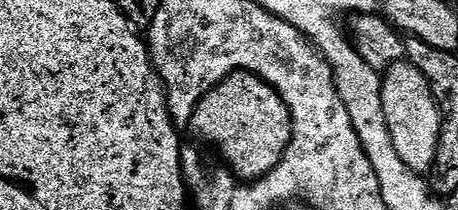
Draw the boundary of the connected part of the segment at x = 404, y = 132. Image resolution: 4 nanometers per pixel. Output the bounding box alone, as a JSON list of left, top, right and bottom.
[382,61,442,172]

